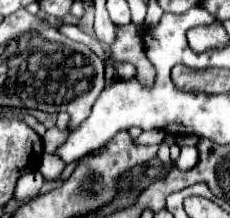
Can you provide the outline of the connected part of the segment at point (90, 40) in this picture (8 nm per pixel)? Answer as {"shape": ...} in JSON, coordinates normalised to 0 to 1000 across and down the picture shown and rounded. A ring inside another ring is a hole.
{"shape":[[[270,106],[270,115],[252,124],[252,142],[261,142],[270,161],[287,161],[287,170],[322,179],[322,188],[348,188],[348,197],[365,197],[374,216],[400,216],[400,234],[409,234],[417,252],[435,252],[435,261],[452,271],[452,289],[470,289],[470,271],[461,271],[461,252],[452,252],[452,225],[443,225],[443,197],[426,197],[409,170],[374,161],[365,142],[348,142],[330,115],[296,115],[296,106]]]}

